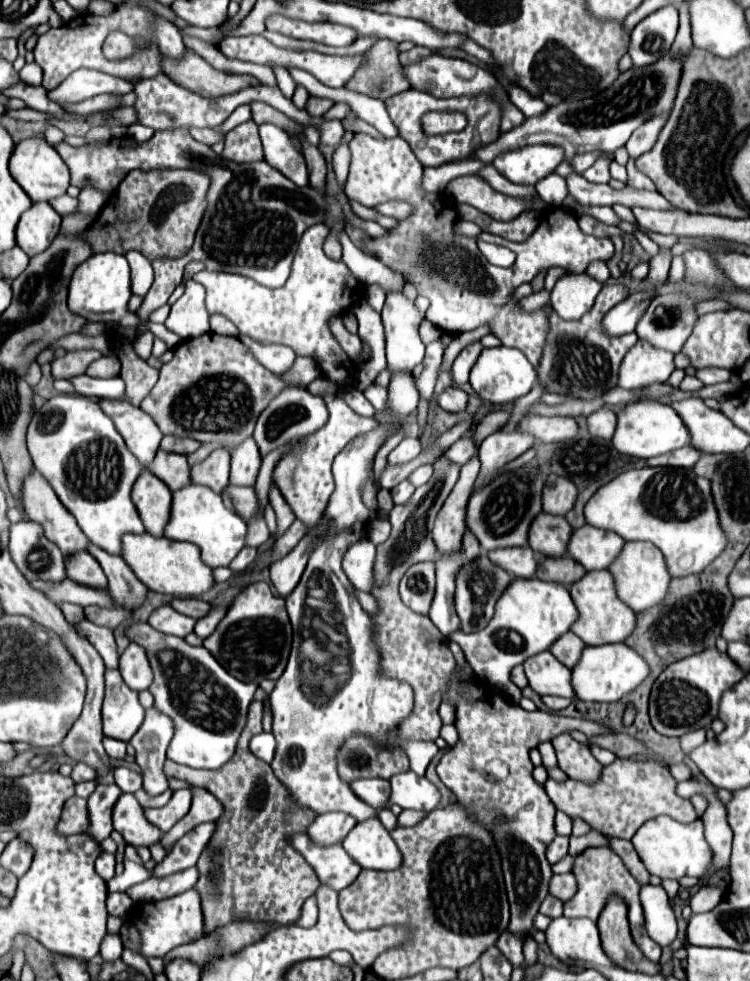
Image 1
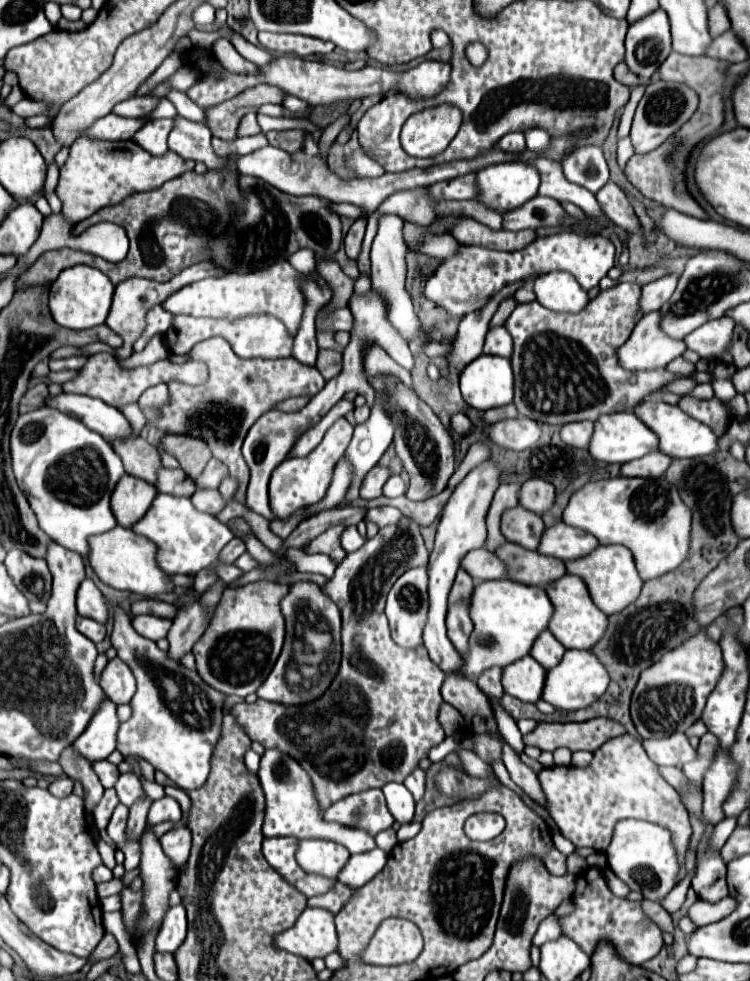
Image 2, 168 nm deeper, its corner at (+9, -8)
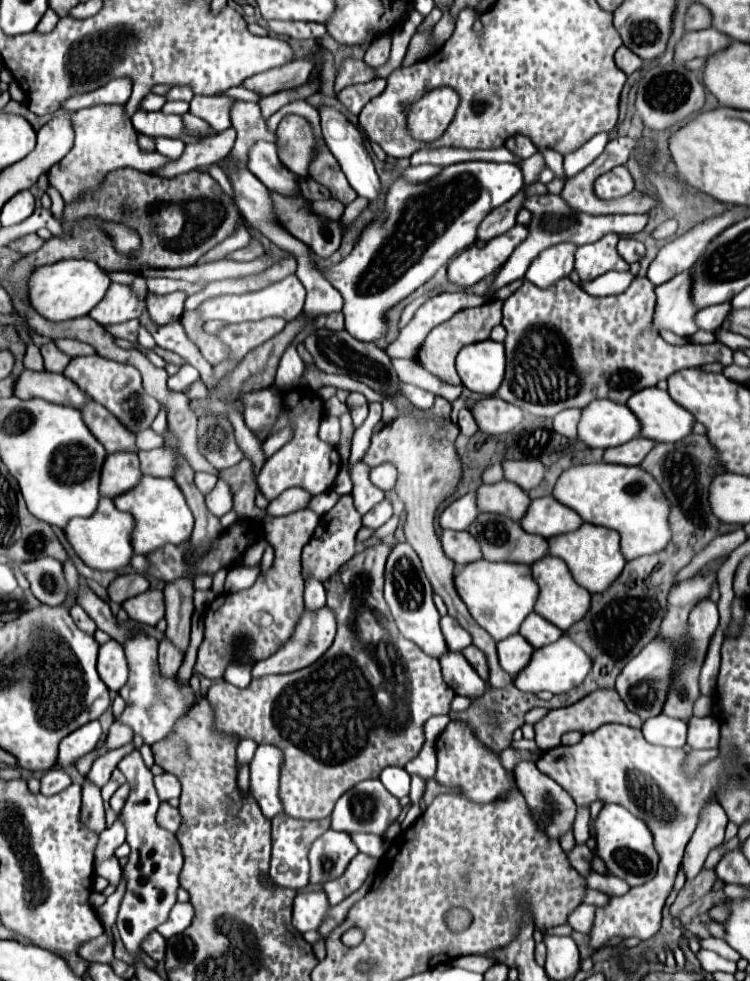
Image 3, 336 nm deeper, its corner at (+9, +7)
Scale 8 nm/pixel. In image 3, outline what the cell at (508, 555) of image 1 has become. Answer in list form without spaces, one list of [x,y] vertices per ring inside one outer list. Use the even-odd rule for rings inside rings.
[[[444,531],[442,545],[444,545],[444,553],[448,553],[448,557],[452,557],[452,561],[458,567],[482,559],[480,543],[468,531]]]

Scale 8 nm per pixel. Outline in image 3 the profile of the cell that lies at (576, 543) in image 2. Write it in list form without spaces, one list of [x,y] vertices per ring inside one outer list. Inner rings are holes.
[[[542,497],[532,501],[520,525],[526,533],[534,533],[550,539],[580,529],[580,525],[584,525],[584,519],[576,515],[570,507],[558,503],[554,497]]]

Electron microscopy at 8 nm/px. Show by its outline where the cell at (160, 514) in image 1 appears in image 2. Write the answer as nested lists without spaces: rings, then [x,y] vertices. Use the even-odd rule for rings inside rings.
[[[124,474],[120,484],[116,484],[112,492],[112,514],[116,514],[116,522],[124,528],[132,528],[136,520],[140,520],[156,498],[156,488],[146,480],[136,480],[134,476]]]

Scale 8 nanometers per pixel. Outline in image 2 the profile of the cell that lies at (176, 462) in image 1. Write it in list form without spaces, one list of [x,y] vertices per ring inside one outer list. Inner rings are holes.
[[[136,436],[132,440],[110,440],[114,452],[120,456],[126,474],[142,478],[150,484],[156,482],[156,470],[160,468],[160,456],[156,446]]]

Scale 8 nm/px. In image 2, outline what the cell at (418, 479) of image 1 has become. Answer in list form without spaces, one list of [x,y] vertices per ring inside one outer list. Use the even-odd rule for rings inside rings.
[[[392,474],[390,480],[384,484],[384,490],[382,490],[382,494],[386,498],[396,498],[396,496],[402,496],[404,492],[406,492],[406,484],[398,474]]]

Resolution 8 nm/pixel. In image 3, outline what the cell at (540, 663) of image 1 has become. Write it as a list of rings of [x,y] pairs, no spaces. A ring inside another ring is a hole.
[[[506,637],[504,641],[498,643],[498,659],[500,659],[500,667],[512,677],[516,679],[516,675],[528,665],[528,661],[532,659],[534,647],[522,637]]]

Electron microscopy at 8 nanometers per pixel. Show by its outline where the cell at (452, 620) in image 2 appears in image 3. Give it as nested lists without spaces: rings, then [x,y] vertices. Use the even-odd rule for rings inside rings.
[[[444,615],[440,619],[440,627],[442,627],[442,633],[444,633],[448,649],[452,649],[452,651],[460,649],[462,651],[464,647],[472,645],[472,637],[468,635],[468,631],[464,627],[460,627],[460,623],[454,617]]]

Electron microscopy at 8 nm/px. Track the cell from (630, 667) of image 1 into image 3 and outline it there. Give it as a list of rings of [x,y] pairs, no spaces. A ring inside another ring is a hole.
[[[562,635],[556,643],[534,651],[532,661],[528,663],[528,669],[514,679],[514,685],[526,693],[540,693],[540,691],[568,693],[570,689],[578,687],[586,679],[590,669],[592,669],[590,655],[580,645],[576,645],[568,635]]]

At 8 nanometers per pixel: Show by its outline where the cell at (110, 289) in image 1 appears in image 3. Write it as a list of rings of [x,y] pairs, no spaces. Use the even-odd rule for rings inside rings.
[[[88,259],[58,261],[56,265],[36,269],[36,277],[32,279],[32,305],[36,305],[42,317],[48,317],[52,321],[76,319],[88,315],[102,301],[108,287],[110,287],[108,273],[100,269],[94,261]]]

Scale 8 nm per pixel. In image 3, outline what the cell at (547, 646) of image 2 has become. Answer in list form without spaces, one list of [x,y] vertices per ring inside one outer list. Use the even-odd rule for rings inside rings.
[[[530,613],[528,621],[524,621],[524,625],[520,627],[520,635],[534,647],[540,649],[544,645],[554,643],[556,639],[562,637],[562,631],[552,625],[550,621],[546,621],[544,617],[540,617],[538,613]]]

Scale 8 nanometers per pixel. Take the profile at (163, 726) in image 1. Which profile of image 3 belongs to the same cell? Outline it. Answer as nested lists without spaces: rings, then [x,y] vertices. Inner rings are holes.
[[[116,819],[112,827],[104,829],[100,833],[100,849],[96,849],[96,861],[100,859],[106,859],[106,857],[112,857],[114,851],[126,841],[126,829],[124,829],[124,823],[122,819]]]

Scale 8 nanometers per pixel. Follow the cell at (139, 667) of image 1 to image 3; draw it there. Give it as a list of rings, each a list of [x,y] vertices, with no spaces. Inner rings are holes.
[[[110,639],[98,653],[98,675],[112,691],[120,691],[128,681],[128,661],[118,641]]]

